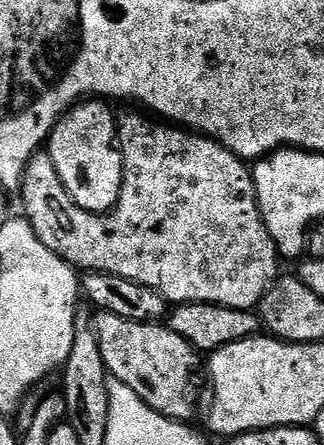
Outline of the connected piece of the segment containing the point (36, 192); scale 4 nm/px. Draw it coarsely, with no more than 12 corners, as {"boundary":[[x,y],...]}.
{"boundary":[[119,118],[123,188],[79,208],[49,153],[19,197],[78,271],[260,307],[279,277],[246,159]]}

